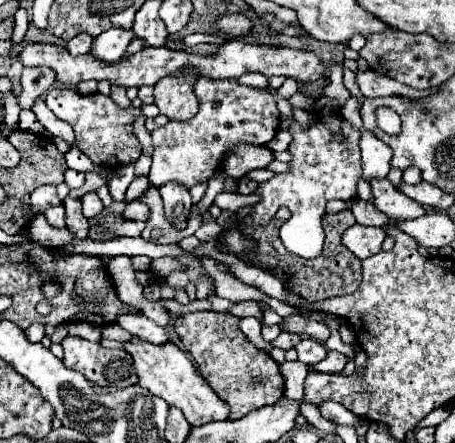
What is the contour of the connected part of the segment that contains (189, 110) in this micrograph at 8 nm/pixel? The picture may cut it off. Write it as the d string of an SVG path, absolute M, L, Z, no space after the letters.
M186 65L178 73L166 75L154 85L154 103L158 105L160 113L174 121L186 121L194 117L198 111L198 101L194 95L194 81L200 73Z

